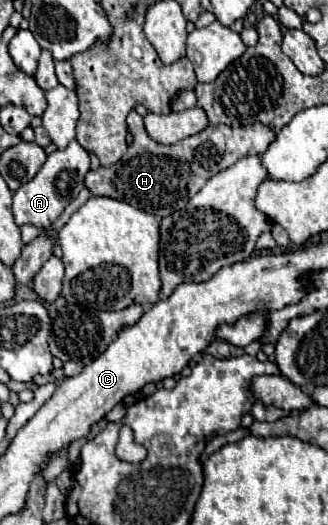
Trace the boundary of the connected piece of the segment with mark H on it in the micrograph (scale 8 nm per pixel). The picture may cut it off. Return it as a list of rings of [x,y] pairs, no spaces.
[[[131,110],[127,116],[127,126],[135,136],[135,142],[113,166],[99,166],[97,170],[89,170],[85,176],[85,186],[93,196],[107,196],[129,202],[131,206],[141,208],[157,218],[165,218],[175,210],[185,208],[187,200],[193,198],[213,174],[233,166],[239,158],[263,154],[275,140],[275,130],[263,124],[251,124],[243,128],[219,124],[201,130],[201,134],[183,138],[177,144],[163,146],[149,138],[143,128],[143,118],[135,110]]]

